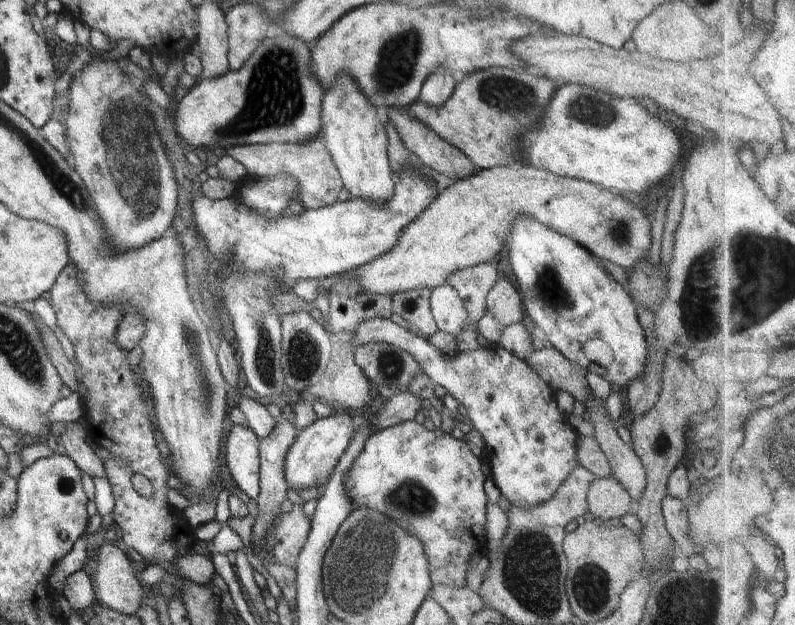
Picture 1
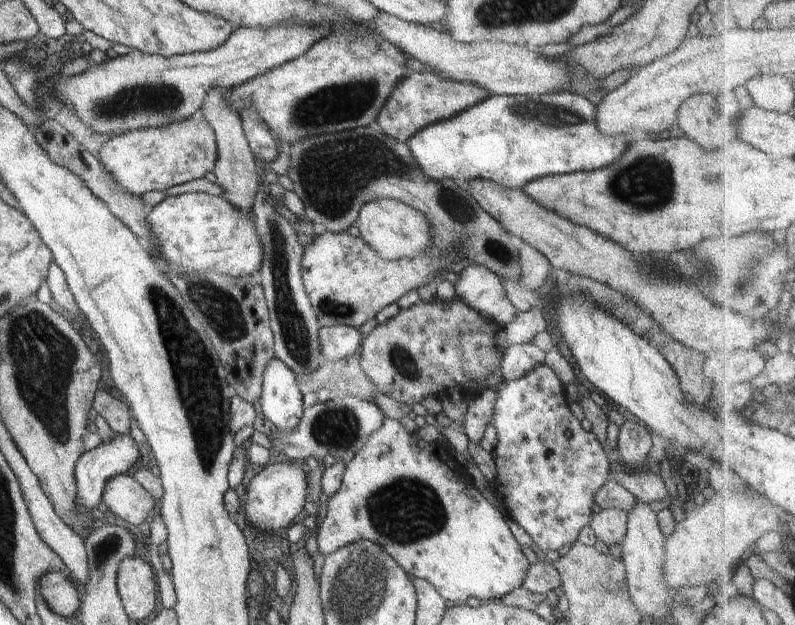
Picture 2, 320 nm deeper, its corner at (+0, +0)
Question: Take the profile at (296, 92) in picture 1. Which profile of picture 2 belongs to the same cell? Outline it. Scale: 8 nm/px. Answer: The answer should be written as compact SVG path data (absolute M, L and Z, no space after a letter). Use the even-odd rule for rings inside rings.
M196 113L189 119L166 127L145 128L112 136L101 146L97 159L124 191L141 197L150 190L166 190L184 182L193 184L203 181L206 173L213 172L216 151L213 130L202 114Z

